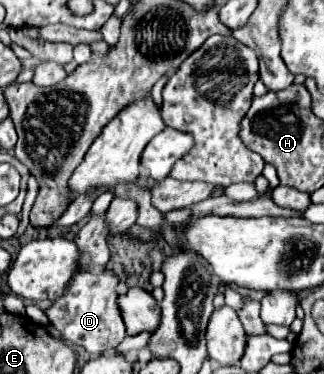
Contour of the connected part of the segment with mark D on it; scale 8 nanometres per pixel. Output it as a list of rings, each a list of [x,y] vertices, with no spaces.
[[[104,270],[100,274],[78,272],[74,276],[74,282],[66,286],[66,294],[62,294],[62,298],[56,298],[52,306],[46,310],[50,324],[60,330],[62,338],[68,344],[82,346],[92,356],[112,352],[126,338],[126,326],[118,310],[118,282],[120,278],[112,270]]]

